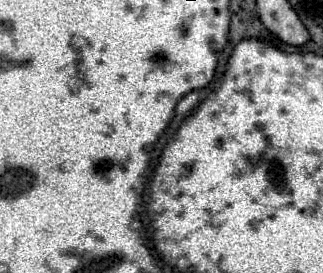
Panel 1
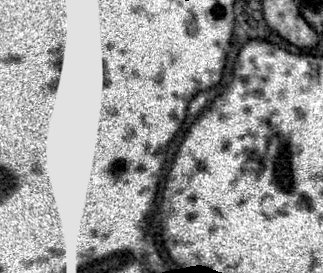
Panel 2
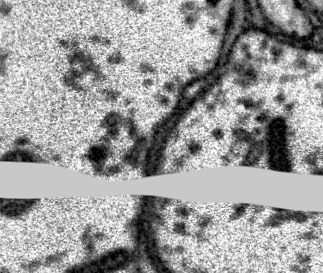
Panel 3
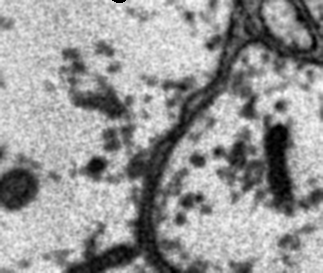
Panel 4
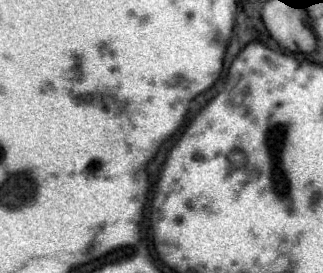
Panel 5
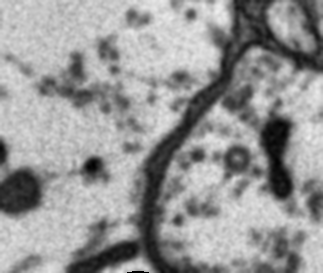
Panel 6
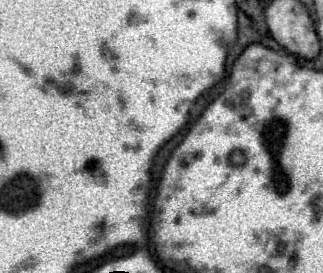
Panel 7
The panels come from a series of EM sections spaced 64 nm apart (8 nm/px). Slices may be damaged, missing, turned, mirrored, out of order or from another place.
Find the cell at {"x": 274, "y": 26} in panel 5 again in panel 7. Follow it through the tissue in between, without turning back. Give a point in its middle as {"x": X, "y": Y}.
{"x": 289, "y": 21}

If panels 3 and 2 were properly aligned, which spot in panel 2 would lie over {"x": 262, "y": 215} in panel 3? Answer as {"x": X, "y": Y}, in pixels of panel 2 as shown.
{"x": 270, "y": 201}

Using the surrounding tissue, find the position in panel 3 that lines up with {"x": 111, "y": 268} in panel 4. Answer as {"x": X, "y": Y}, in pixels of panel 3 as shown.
{"x": 111, "y": 270}

